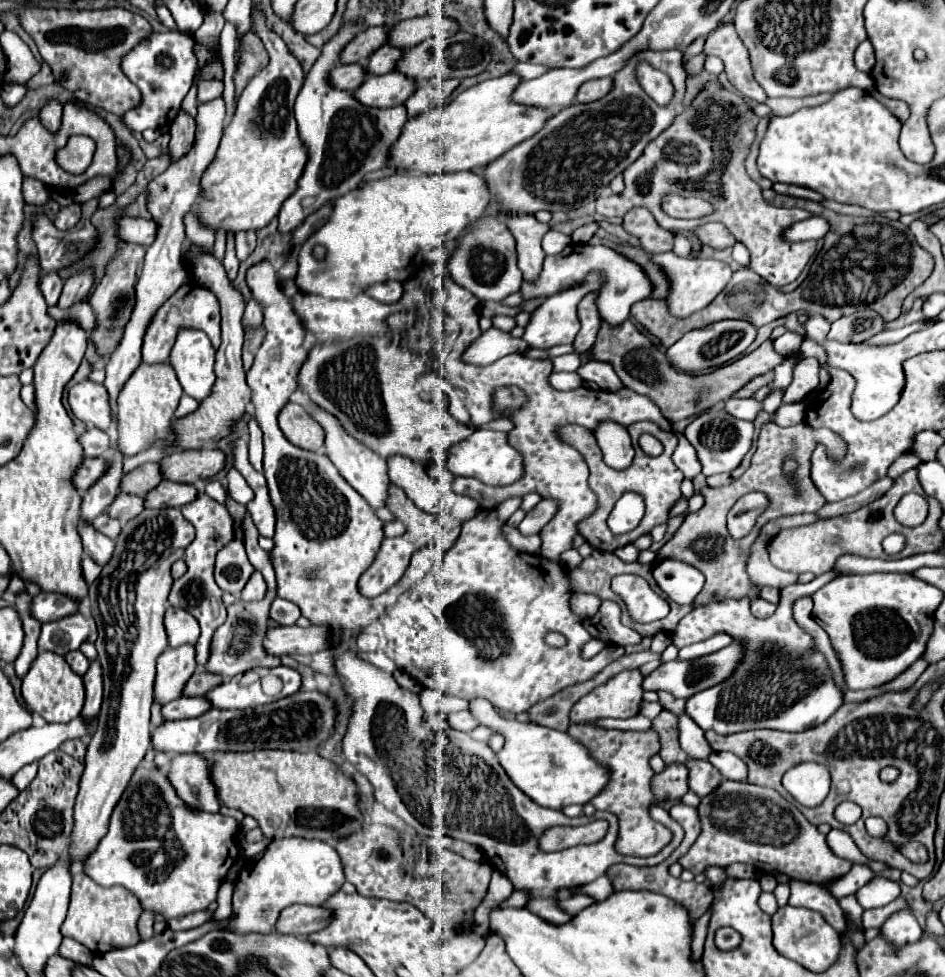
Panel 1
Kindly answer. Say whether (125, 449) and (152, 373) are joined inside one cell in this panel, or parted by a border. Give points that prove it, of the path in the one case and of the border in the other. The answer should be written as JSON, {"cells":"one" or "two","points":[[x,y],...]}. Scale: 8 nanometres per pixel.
{"cells":"one","points":[[143,434]]}

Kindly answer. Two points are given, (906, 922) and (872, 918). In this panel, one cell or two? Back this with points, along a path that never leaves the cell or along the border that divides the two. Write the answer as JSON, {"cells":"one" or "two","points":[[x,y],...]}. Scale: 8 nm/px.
{"cells":"two","points":[[881,927],[889,919],[889,916],[892,916],[895,912],[898,912],[900,909],[906,908],[907,906]]}

